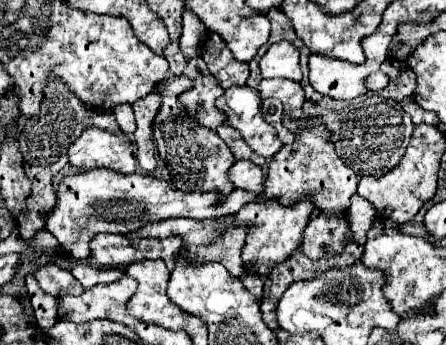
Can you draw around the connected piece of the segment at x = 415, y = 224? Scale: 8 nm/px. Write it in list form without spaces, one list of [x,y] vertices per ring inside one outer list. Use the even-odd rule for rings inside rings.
[[[424,209],[410,221],[410,223],[406,223],[406,225],[402,225],[400,229],[404,231],[404,233],[408,233],[408,235],[418,235],[418,237],[428,237],[430,239],[430,235],[428,235],[428,231],[424,229]]]

